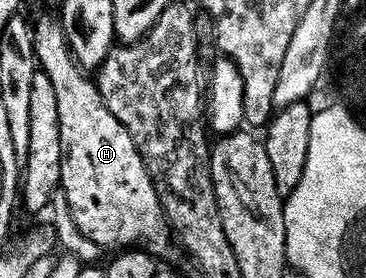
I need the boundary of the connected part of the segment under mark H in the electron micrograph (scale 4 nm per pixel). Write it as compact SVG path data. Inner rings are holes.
M43 16L33 24L33 46L38 67L53 82L53 90L57 93L57 114L61 126L61 174L59 188L62 199L71 212L73 222L79 235L91 240L100 249L123 250L128 246L143 245L146 251L156 258L162 258L167 252L167 232L169 225L163 214L157 190L147 172L145 162L129 134L129 130L109 110L99 92L99 85L91 80L86 71L80 68L75 56L71 53L69 42L63 33L63 25L58 19Z

